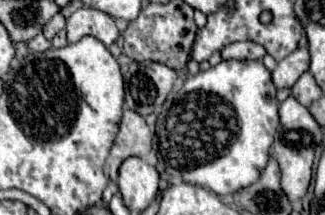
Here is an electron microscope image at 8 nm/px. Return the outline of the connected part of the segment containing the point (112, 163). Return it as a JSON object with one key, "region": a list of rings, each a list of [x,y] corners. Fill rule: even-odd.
{"region":[[[124,108],[124,118],[122,118],[122,124],[120,124],[120,132],[118,132],[118,136],[114,140],[114,146],[110,150],[110,156],[106,160],[108,176],[112,180],[116,180],[120,164],[130,156],[144,158],[152,150],[152,142],[154,142],[154,134],[146,126],[144,118],[138,112],[130,110],[130,108]]]}

